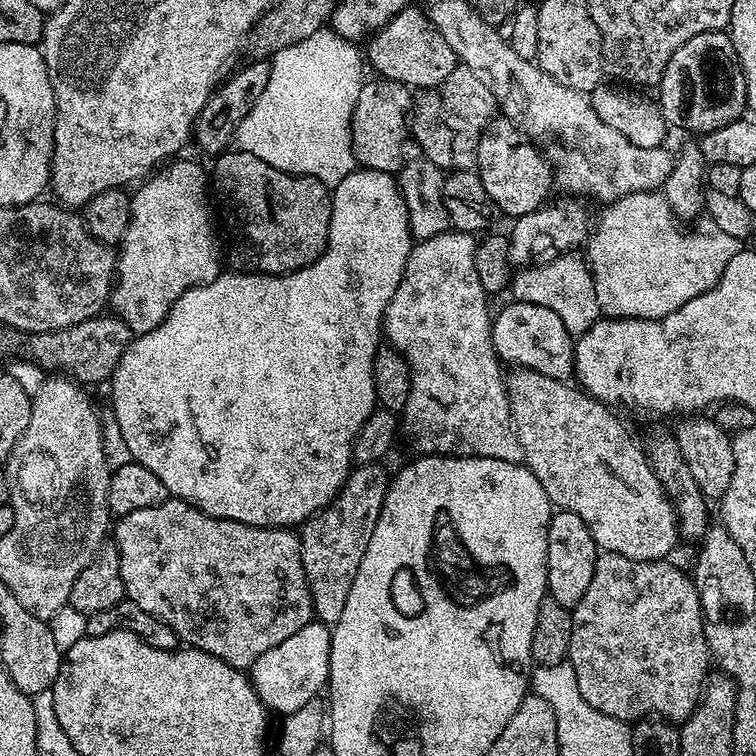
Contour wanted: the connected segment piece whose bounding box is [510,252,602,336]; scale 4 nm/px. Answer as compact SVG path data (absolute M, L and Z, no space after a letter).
M572 252L557 255L517 271L513 275L510 292L513 292L513 300L530 302L553 310L572 336L584 333L591 325L596 324L602 314L594 291L592 271L581 257L579 259Z

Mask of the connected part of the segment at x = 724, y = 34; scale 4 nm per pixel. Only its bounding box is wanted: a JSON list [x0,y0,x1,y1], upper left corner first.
[658,31,748,134]

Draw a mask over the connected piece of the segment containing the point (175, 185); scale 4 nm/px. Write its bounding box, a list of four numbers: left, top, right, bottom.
[110,158,222,334]

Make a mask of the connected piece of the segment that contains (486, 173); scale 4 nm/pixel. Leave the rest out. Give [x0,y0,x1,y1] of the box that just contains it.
[475,118,554,218]

